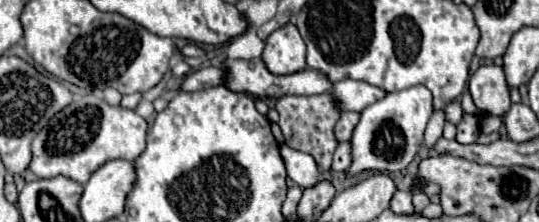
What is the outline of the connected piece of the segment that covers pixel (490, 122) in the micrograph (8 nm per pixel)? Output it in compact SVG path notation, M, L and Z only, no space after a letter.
M483 115L483 117L479 119L479 123L481 123L481 131L483 131L483 133L491 133L491 131L497 131L497 129L499 129L501 119L499 119L499 117L491 117L491 115Z

